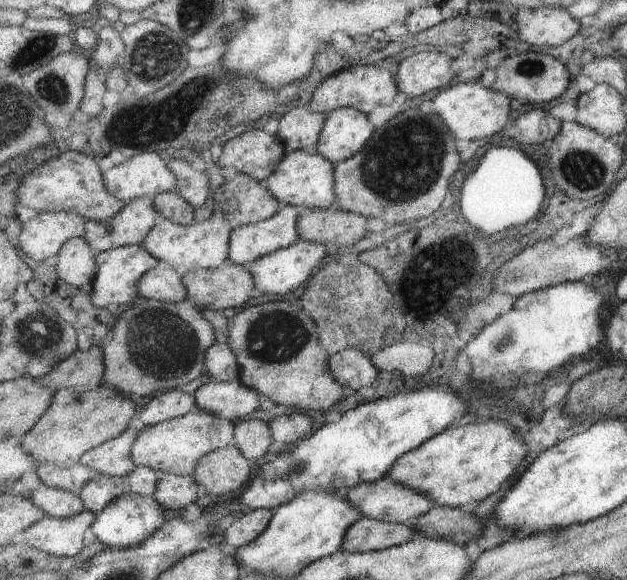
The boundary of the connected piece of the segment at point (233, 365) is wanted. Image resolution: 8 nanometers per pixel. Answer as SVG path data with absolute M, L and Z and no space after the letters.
M215 343L206 352L204 362L207 373L215 381L237 381L240 378L240 364L228 343Z

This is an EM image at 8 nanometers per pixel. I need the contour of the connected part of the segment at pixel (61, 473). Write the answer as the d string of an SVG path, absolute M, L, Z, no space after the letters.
M51 462L42 464L37 470L42 483L78 495L93 478L93 470L79 463L71 468L63 468Z

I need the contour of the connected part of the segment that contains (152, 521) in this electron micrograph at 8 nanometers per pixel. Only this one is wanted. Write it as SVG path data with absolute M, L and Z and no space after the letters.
M137 493L124 494L107 505L102 511L96 513L96 519L91 530L97 540L109 549L139 546L165 526L167 521L165 520L164 509L154 496L148 497Z

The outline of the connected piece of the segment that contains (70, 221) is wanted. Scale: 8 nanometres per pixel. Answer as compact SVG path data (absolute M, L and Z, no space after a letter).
M48 212L26 221L20 232L20 248L38 261L57 257L62 246L86 233L86 222L80 214Z

